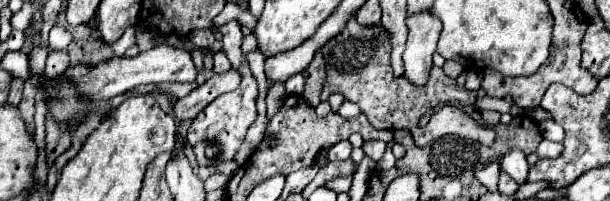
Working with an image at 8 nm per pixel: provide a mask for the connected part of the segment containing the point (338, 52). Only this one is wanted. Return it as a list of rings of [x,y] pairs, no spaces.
[[[355,19],[347,23],[345,31],[339,33],[331,43],[327,43],[321,49],[325,57],[325,83],[321,91],[321,99],[327,99],[331,93],[341,93],[347,101],[353,101],[361,107],[361,111],[367,115],[369,123],[375,129],[389,129],[389,113],[391,113],[391,129],[415,129],[421,115],[431,111],[439,105],[457,103],[461,107],[475,105],[477,93],[467,91],[465,87],[459,87],[455,79],[447,77],[439,67],[433,67],[431,79],[427,87],[411,87],[405,79],[395,79],[391,65],[389,65],[389,53],[391,45],[387,43],[387,31],[383,27],[359,27]]]

